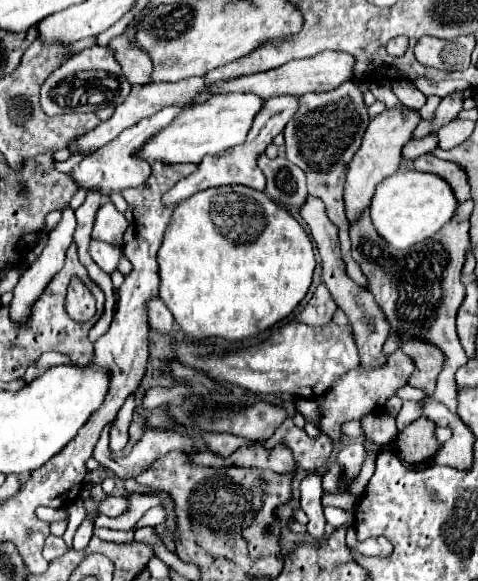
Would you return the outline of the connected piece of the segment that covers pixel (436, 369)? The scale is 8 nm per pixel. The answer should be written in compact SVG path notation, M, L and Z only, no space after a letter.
M407 338L401 346L401 350L415 360L415 374L411 376L411 386L417 386L417 388L423 388L427 394L431 394L435 390L435 382L437 382L437 374L441 372L443 368L443 362L445 362L445 356L443 352L431 344L431 342L425 342L421 338Z

